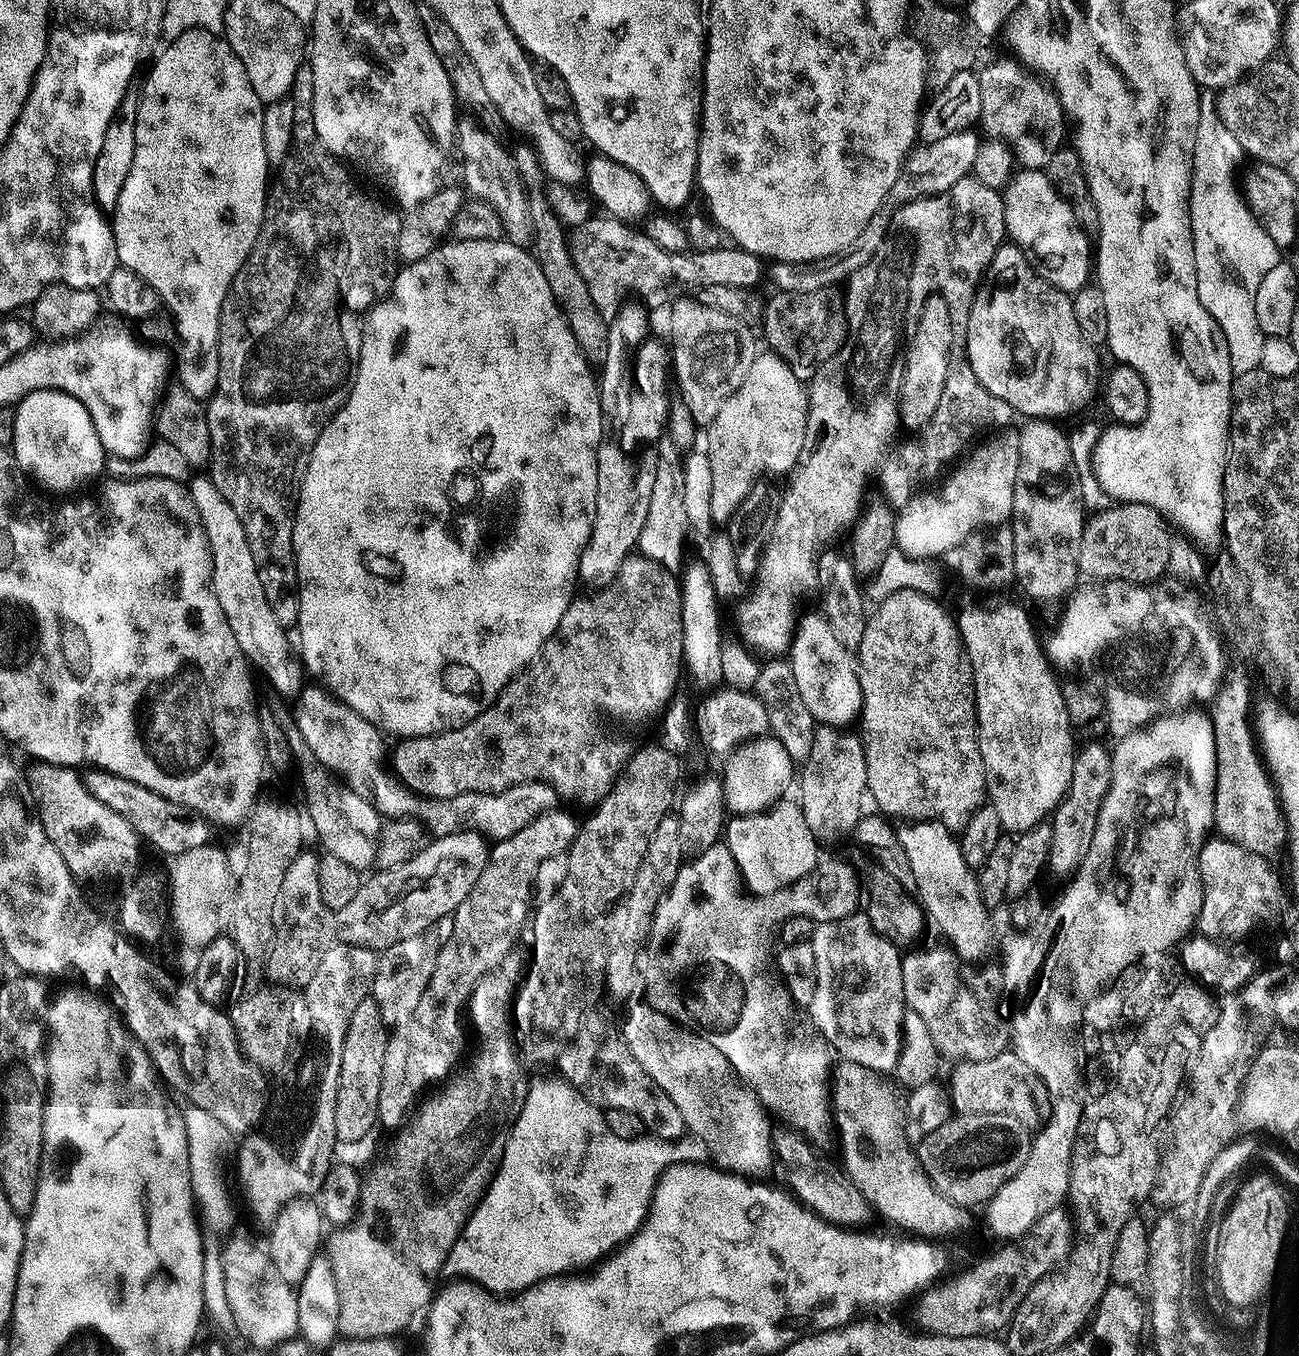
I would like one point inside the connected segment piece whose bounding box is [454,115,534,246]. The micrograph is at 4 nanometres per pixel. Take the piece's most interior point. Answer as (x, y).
(490, 177)

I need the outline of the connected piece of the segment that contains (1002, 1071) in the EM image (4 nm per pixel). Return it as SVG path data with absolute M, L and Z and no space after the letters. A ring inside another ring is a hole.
M1009 1050L994 1058L961 1060L955 1065L952 1081L947 1081L946 1091L950 1103L957 1113L974 1114L1002 1113L1018 1118L1022 1126L1036 1130L1047 1121L1052 1112L1052 1099L1038 1074L1015 1051Z

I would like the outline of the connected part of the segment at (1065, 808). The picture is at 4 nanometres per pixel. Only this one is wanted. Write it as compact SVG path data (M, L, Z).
M1088 744L1079 749L1074 762L1074 774L1070 778L1068 792L1061 800L1051 817L1052 841L1050 842L1050 858L1048 868L1056 876L1073 873L1076 867L1086 858L1086 850L1090 850L1090 838L1094 834L1094 826L1098 822L1098 814L1102 810L1102 802L1108 794L1112 781L1112 753L1100 744Z

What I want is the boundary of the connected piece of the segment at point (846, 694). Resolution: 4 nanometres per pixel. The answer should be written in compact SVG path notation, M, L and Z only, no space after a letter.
M819 611L810 612L799 617L790 649L790 663L794 670L794 682L798 682L798 694L802 694L802 702L806 702L806 710L816 720L817 725L829 724L832 728L847 729L852 723L861 719L864 711L862 702L862 686L857 661L853 653L842 642L835 630L828 624L826 615Z

